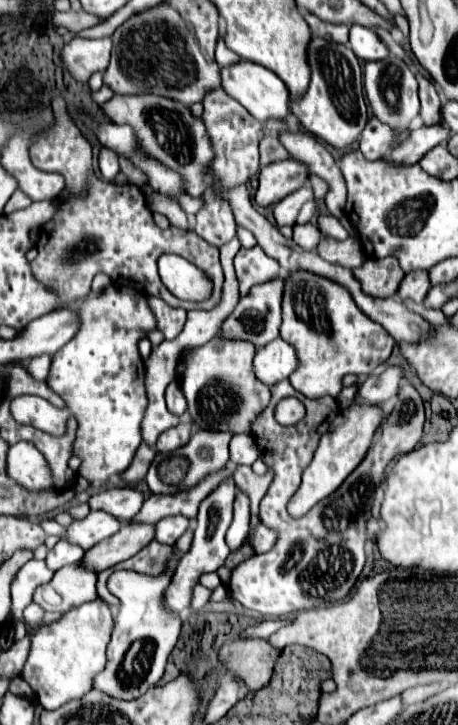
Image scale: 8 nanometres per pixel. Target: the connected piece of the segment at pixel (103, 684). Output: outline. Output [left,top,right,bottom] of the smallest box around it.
[92,553,180,701]

